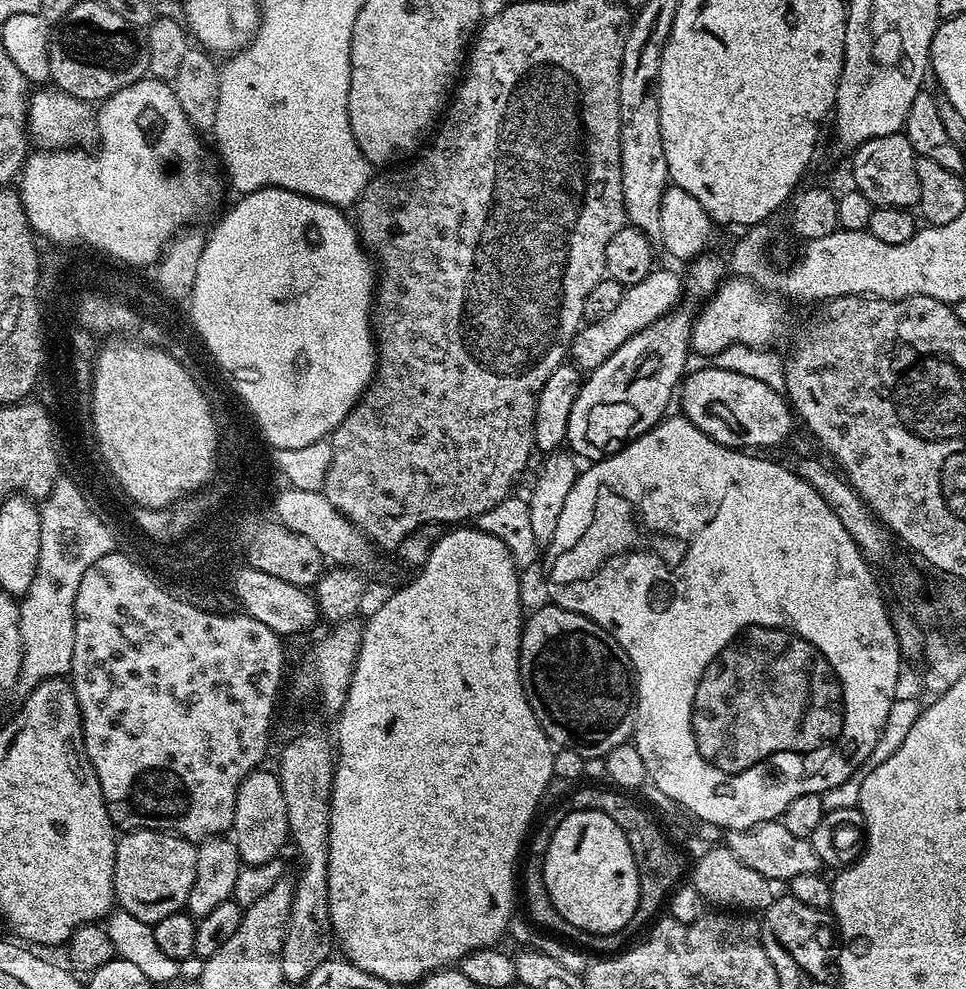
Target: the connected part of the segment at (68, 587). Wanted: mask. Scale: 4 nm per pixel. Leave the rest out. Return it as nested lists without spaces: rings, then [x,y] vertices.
[[[57,479],[50,494],[42,501],[40,508],[40,529],[42,530],[42,546],[38,554],[38,570],[34,574],[34,582],[30,582],[28,591],[19,601],[20,633],[24,647],[24,661],[20,671],[24,674],[24,688],[35,690],[43,680],[64,678],[72,671],[74,658],[74,598],[78,598],[78,582],[82,582],[82,574],[116,547],[116,540],[108,529],[108,520],[99,512],[88,512],[84,489],[72,480]]]

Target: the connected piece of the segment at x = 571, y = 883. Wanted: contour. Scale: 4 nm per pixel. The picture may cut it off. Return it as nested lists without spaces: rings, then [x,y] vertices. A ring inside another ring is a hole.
[[[572,810],[569,813],[569,816],[562,817],[560,822],[558,821],[555,825],[553,837],[550,838],[550,846],[544,855],[545,886],[552,899],[552,904],[558,910],[558,914],[562,914],[564,923],[569,929],[592,932],[595,936],[608,936],[612,932],[624,932],[628,923],[634,918],[636,907],[640,901],[640,871],[634,862],[630,842],[626,838],[626,834],[622,834],[622,826],[618,826],[618,822],[614,822],[614,818],[610,818],[610,814],[602,814],[598,810]]]

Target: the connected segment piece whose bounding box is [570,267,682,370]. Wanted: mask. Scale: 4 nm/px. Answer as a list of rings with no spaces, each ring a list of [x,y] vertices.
[[[657,267],[642,282],[629,284],[625,287],[622,302],[610,313],[607,318],[602,318],[602,322],[588,322],[581,327],[572,340],[570,349],[571,359],[577,368],[581,370],[591,370],[602,366],[622,342],[634,338],[642,330],[646,330],[655,320],[661,320],[677,307],[676,304],[682,296],[682,276],[676,272],[671,272],[668,268]]]

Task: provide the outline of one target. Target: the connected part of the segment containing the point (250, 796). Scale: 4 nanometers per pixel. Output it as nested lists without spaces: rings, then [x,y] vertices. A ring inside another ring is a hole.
[[[264,771],[252,772],[242,782],[242,786],[238,786],[238,798],[234,806],[230,832],[244,864],[261,864],[277,859],[281,855],[284,843],[287,845],[290,840],[286,798],[282,794],[279,775],[275,771]]]

